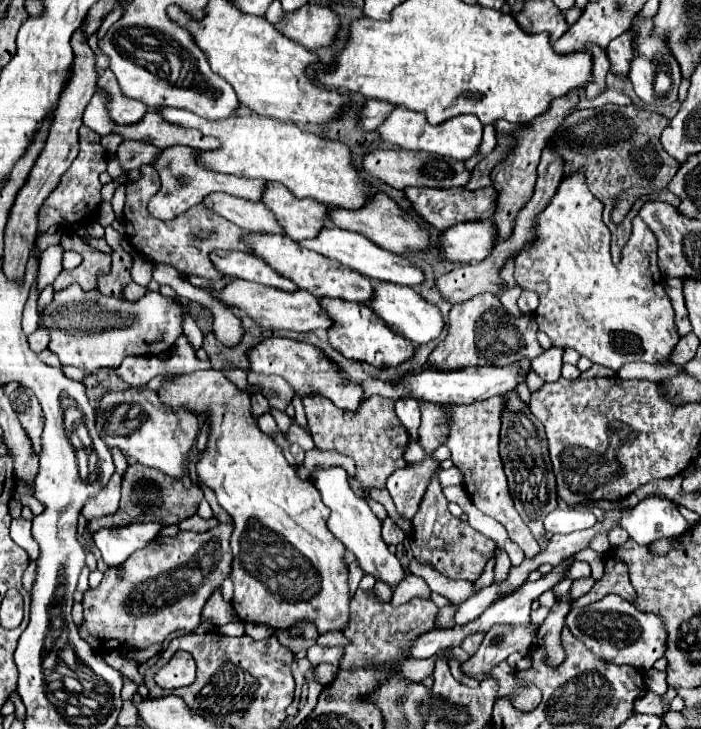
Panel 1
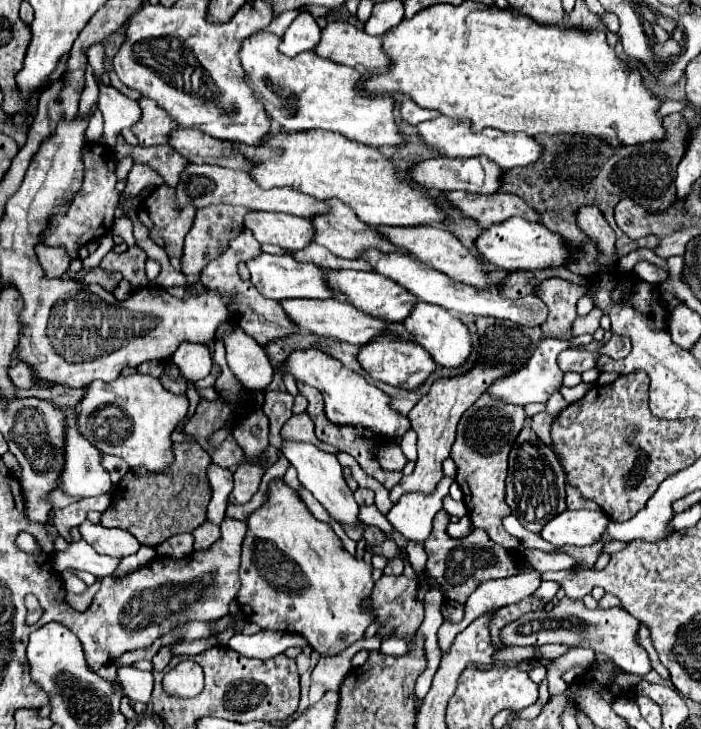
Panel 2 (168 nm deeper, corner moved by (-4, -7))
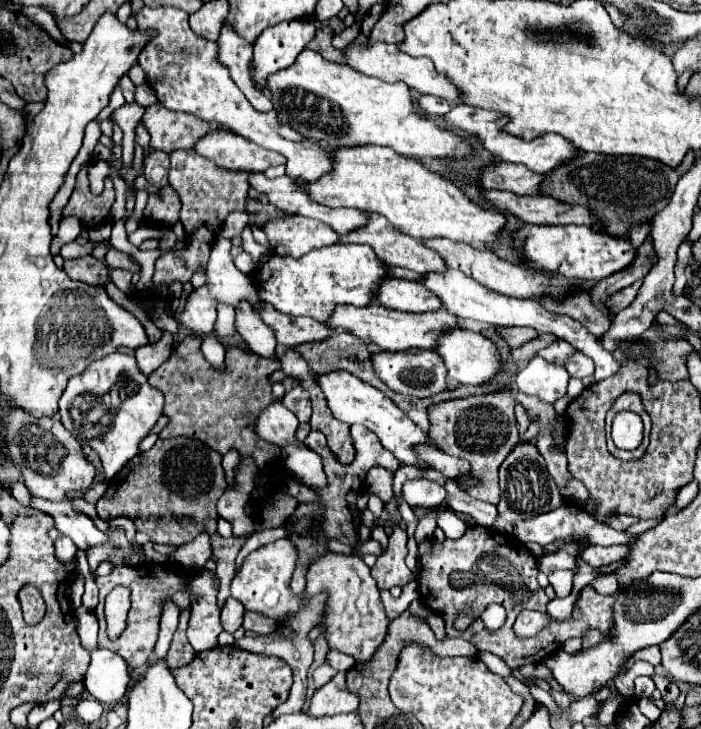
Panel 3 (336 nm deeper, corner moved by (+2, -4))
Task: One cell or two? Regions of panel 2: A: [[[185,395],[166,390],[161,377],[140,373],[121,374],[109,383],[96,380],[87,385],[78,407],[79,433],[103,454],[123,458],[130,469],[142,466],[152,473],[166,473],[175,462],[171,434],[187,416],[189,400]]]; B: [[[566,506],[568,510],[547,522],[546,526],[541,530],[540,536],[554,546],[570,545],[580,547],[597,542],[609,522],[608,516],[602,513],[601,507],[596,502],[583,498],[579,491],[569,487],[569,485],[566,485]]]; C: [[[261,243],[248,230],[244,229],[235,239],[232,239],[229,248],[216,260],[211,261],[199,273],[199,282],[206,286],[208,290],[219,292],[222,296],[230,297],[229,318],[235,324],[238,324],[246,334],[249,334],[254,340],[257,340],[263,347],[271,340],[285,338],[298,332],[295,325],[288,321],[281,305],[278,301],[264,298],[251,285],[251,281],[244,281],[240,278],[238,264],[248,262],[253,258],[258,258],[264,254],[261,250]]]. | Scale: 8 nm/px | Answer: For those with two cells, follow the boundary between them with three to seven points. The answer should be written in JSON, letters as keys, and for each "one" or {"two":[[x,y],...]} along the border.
{"A":"one","B":{"two":[[568,509],[583,508],[601,512]]},"C":"one"}

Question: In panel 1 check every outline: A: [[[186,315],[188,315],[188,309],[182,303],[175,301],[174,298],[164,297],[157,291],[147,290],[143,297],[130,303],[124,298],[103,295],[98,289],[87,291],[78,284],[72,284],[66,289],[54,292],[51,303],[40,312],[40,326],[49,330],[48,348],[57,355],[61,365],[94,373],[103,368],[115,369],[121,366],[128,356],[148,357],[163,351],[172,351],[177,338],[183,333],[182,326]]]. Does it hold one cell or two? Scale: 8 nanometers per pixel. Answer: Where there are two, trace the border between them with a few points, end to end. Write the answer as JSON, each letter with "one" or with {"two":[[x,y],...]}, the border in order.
{"A":"one"}

